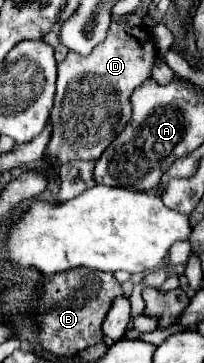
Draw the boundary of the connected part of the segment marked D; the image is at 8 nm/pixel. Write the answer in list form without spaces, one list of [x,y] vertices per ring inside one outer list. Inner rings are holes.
[[[114,20],[108,30],[108,38],[100,42],[88,56],[68,54],[64,62],[58,64],[58,80],[56,80],[56,98],[50,114],[52,138],[46,146],[44,158],[52,168],[60,168],[66,162],[74,160],[98,160],[100,154],[108,148],[114,136],[122,132],[124,124],[130,120],[130,96],[144,80],[152,76],[152,68],[156,64],[156,46],[148,30],[140,26],[132,26],[124,20]]]

